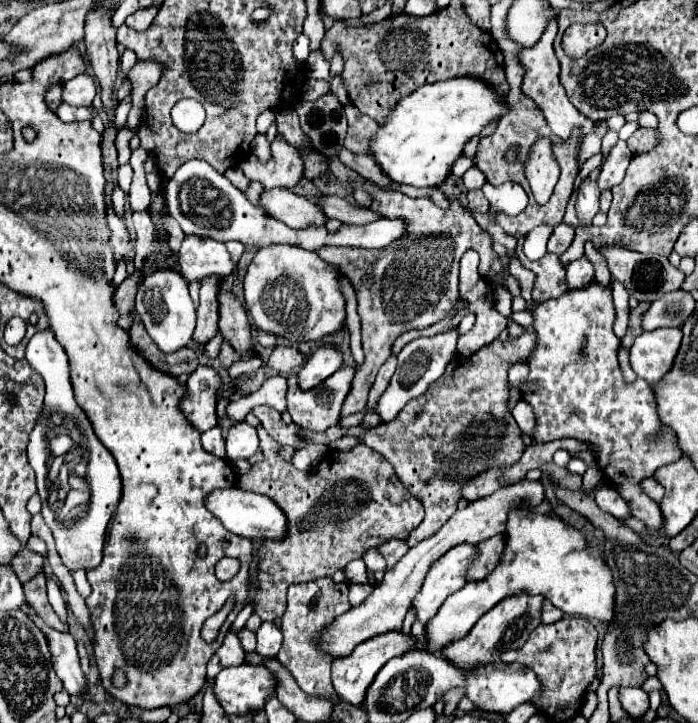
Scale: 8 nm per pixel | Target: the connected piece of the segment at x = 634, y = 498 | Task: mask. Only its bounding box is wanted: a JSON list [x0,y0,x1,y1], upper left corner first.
[521,282,681,532]

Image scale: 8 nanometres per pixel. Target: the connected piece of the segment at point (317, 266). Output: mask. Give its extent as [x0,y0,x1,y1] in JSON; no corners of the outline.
[245,244,345,340]

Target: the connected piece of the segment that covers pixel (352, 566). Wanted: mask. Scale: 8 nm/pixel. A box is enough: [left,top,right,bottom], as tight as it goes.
[344,558,368,584]

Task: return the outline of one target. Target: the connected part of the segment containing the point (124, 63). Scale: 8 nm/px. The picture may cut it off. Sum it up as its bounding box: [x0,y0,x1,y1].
[120,49,137,82]

